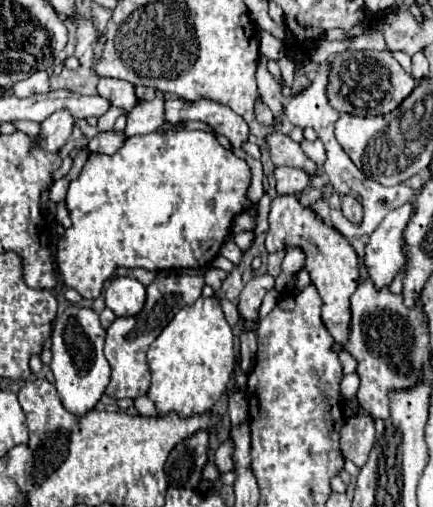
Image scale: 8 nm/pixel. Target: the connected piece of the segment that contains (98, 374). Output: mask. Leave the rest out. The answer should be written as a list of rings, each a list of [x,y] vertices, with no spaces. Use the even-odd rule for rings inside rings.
[[[67,306],[63,314],[55,320],[53,336],[51,336],[51,370],[55,376],[57,394],[63,406],[73,414],[85,414],[93,410],[93,406],[103,396],[103,390],[109,384],[109,362],[103,356],[105,344],[105,328],[99,322],[97,312],[81,306]]]

